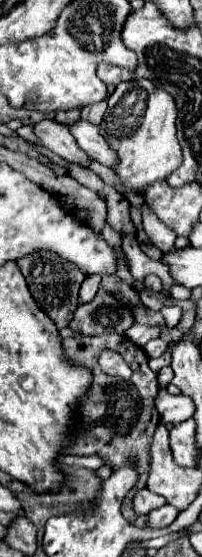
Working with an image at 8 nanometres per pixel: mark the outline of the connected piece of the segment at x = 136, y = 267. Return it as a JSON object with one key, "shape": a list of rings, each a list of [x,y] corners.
{"shape":[[[135,233],[123,235],[121,241],[123,241],[123,251],[125,251],[125,255],[129,260],[129,271],[136,280],[135,289],[137,291],[144,289],[143,280],[150,273],[157,275],[167,289],[173,285],[167,269],[163,269],[163,263],[153,261],[141,251]]]}

